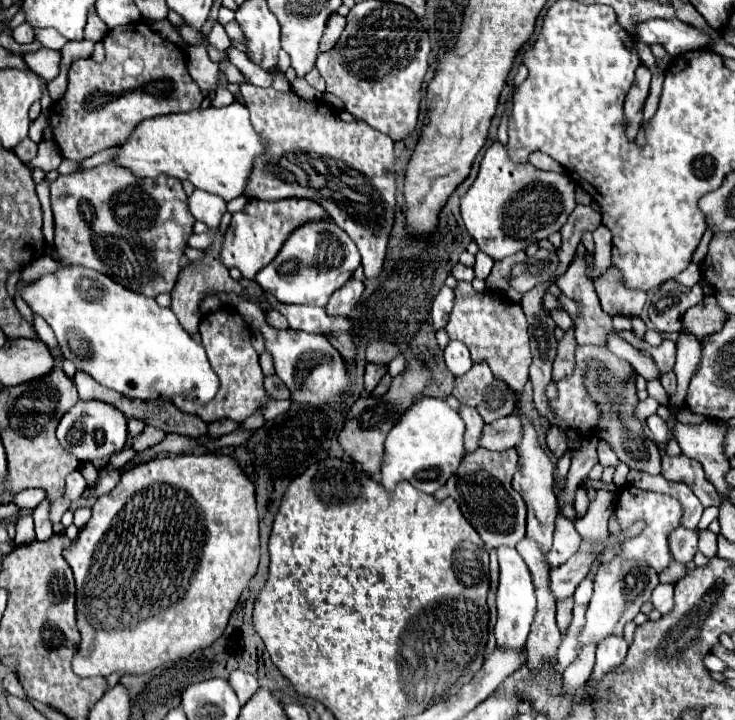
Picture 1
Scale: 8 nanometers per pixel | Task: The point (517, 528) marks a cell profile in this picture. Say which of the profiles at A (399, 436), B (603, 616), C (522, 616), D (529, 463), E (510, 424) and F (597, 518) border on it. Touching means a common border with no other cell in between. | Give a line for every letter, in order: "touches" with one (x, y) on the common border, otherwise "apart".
A: touches (455, 471)
B: apart
C: touches (505, 545)
D: touches (519, 493)
E: touches (496, 450)
F: apart

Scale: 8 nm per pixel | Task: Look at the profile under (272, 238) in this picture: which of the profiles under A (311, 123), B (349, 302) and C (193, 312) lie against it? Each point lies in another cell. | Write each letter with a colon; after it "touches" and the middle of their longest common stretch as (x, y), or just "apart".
A: touches (294, 197)
B: apart
C: touches (220, 251)

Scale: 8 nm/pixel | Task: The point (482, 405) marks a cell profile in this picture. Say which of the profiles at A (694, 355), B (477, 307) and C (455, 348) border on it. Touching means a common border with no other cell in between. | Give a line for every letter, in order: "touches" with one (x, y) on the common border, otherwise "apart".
A: apart
B: touches (498, 378)
C: touches (465, 372)

